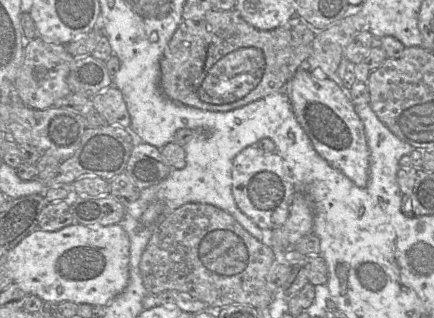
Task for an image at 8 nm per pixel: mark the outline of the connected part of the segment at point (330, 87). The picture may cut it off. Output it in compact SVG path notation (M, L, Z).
M299 69L285 87L296 120L313 147L332 167L342 172L358 187L365 187L369 177L369 148L364 126L348 94L321 70Z

